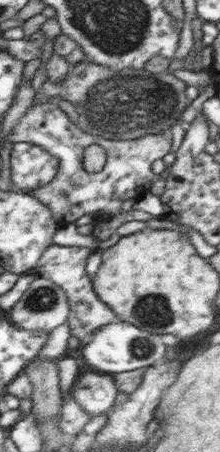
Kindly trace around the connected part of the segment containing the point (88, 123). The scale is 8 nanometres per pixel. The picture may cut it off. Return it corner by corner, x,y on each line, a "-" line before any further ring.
185,58
173,59
168,71
153,74
150,70
133,68
116,73
85,60
72,67
62,83
48,79
36,92
34,102
46,103
48,97
64,97
74,105
78,113
75,120
78,127
95,136
111,140
131,140
148,134
158,135
162,131
168,131
180,120
180,113
184,113
192,103
192,99
188,99
186,95
186,83
171,74
183,69
192,71
192,62
187,63

